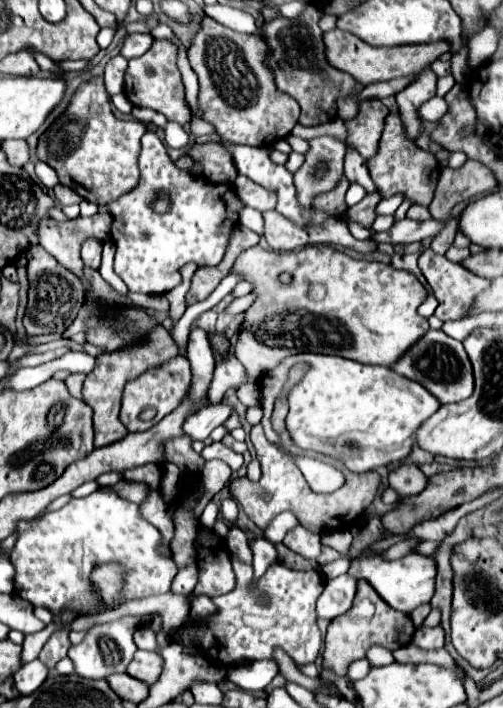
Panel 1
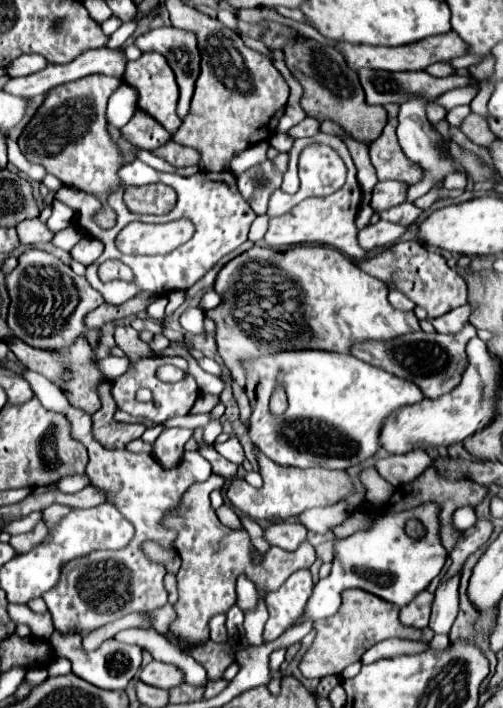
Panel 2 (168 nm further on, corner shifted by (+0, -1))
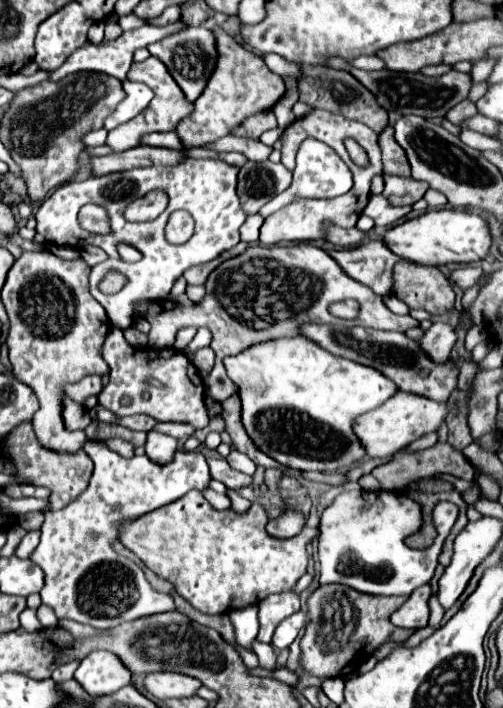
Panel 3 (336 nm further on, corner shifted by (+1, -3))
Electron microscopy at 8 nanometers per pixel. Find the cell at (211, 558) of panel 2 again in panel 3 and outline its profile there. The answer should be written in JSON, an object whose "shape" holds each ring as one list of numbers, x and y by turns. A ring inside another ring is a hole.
{"shape":[[192,490,184,498,154,510,152,514,144,514,136,522,128,522,124,526,120,542,132,550,152,572,162,576,164,580,176,586,176,592,190,602,196,610,204,614,224,614,248,604,260,602,268,594,276,594,280,590,290,590,300,576,306,574,308,568,308,552,306,544,314,538,310,528,304,528,296,538,278,540,270,538,266,532,266,512,260,504,252,504,248,514,238,516,232,510,218,512,210,506,202,492]]}

